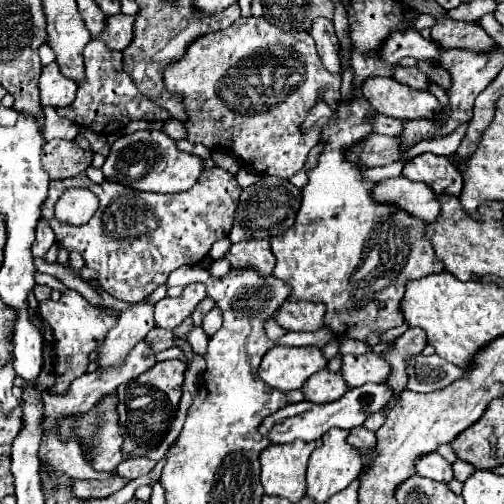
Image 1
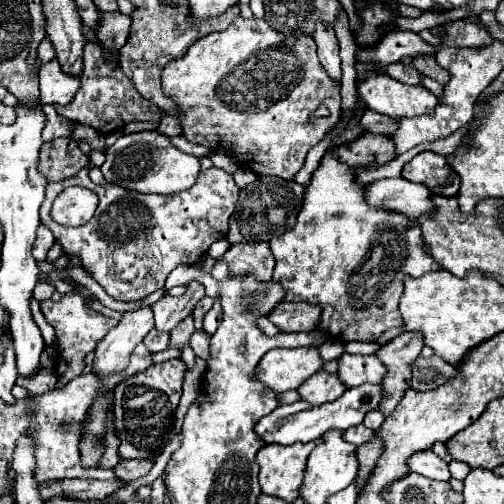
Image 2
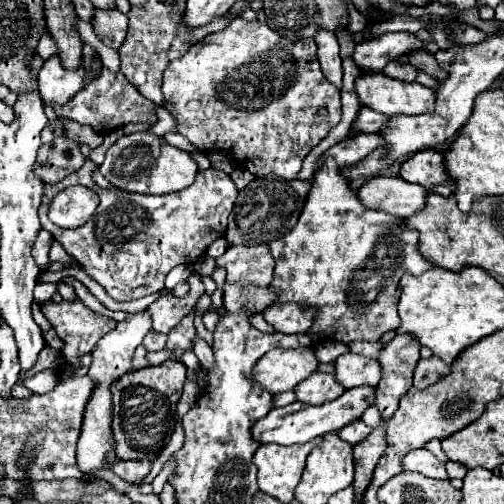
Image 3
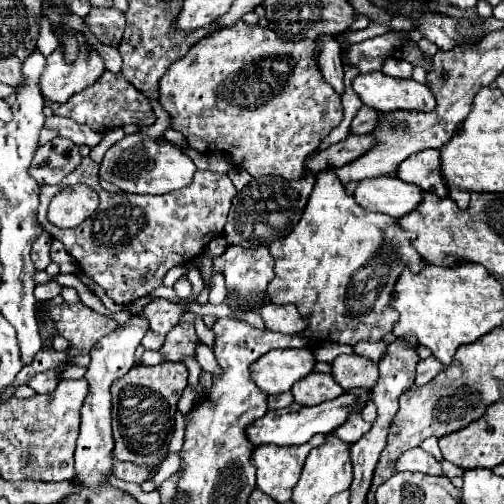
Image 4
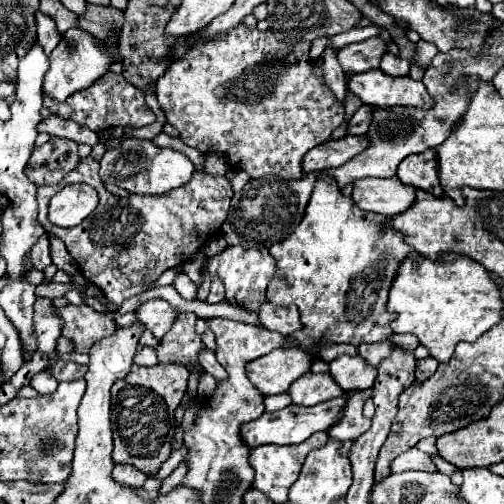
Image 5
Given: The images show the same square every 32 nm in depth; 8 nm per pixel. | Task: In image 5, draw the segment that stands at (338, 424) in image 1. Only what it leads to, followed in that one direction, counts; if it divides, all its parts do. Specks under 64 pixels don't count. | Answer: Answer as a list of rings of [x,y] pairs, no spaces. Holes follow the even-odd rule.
[[[334,398],[316,406],[296,406],[290,404],[284,410],[278,412],[264,412],[260,418],[242,424],[240,428],[240,436],[244,440],[244,444],[248,444],[248,448],[256,448],[262,444],[300,444],[304,442],[308,436],[312,436],[314,432],[320,430],[328,430],[340,416],[340,410],[344,406],[344,398]]]

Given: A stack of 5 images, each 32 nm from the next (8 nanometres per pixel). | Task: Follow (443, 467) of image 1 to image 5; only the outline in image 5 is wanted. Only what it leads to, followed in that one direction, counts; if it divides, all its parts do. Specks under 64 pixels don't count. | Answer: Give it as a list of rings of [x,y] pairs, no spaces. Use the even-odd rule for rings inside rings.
[[[410,448],[406,452],[402,452],[400,456],[396,456],[396,460],[392,460],[390,464],[390,472],[406,472],[406,470],[424,470],[424,472],[436,472],[436,466],[432,464],[430,456],[420,452],[418,448]]]

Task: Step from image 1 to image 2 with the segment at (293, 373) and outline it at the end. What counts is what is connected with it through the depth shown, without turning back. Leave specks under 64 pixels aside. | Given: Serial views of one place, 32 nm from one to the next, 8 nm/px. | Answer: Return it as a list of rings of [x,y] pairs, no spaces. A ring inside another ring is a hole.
[[[274,348],[256,366],[256,378],[272,392],[296,390],[306,378],[322,368],[318,348]]]

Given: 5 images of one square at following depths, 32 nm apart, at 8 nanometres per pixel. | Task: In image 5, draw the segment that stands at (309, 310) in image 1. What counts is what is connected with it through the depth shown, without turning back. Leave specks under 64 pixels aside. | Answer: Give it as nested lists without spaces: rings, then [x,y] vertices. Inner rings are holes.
[[[262,304],[258,310],[258,318],[264,328],[274,330],[282,336],[288,336],[302,326],[296,306],[282,308],[282,306],[274,306],[274,304]]]

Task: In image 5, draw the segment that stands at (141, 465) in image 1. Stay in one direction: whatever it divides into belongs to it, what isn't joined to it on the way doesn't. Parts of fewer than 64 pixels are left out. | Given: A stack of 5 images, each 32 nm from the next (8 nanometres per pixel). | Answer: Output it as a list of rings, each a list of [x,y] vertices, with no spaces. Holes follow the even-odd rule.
[[[114,464],[114,470],[112,470],[112,478],[120,484],[128,484],[128,486],[136,486],[136,488],[142,488],[142,484],[146,482],[146,474],[136,470],[134,466],[128,466],[128,464]]]

